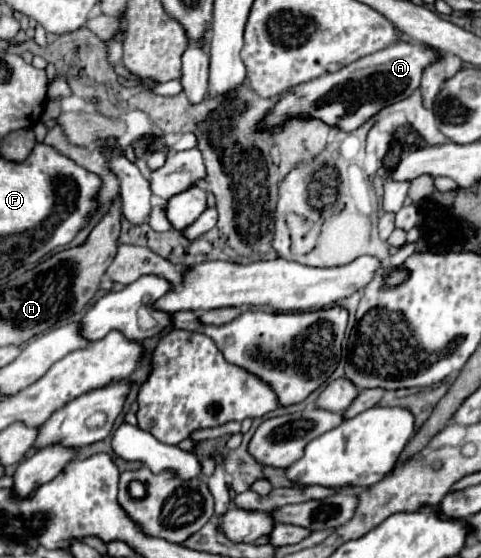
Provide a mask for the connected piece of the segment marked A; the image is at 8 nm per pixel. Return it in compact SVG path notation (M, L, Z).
M399 41L397 45L385 47L345 65L337 73L325 73L313 81L293 87L265 117L265 123L281 125L291 115L311 115L329 125L339 125L343 131L353 131L385 105L409 97L419 87L425 65L429 65L429 61L439 61L441 57L445 57L441 51L423 43Z

